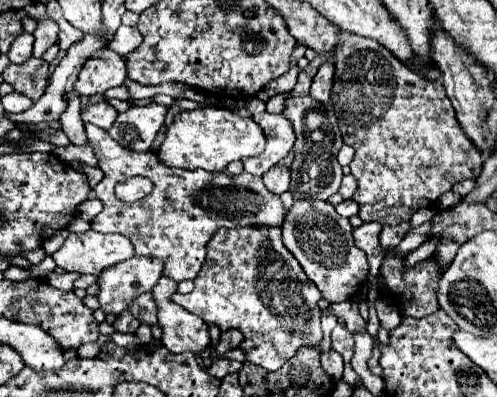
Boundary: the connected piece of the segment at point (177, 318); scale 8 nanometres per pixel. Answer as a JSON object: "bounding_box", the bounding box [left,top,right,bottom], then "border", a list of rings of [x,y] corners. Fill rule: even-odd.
{"bounding_box":[153,276,209,354],"border":[[[165,276],[153,288],[153,296],[159,306],[159,326],[163,328],[161,342],[171,354],[201,354],[209,346],[209,328],[199,316],[169,300],[175,290],[177,282]]]}

